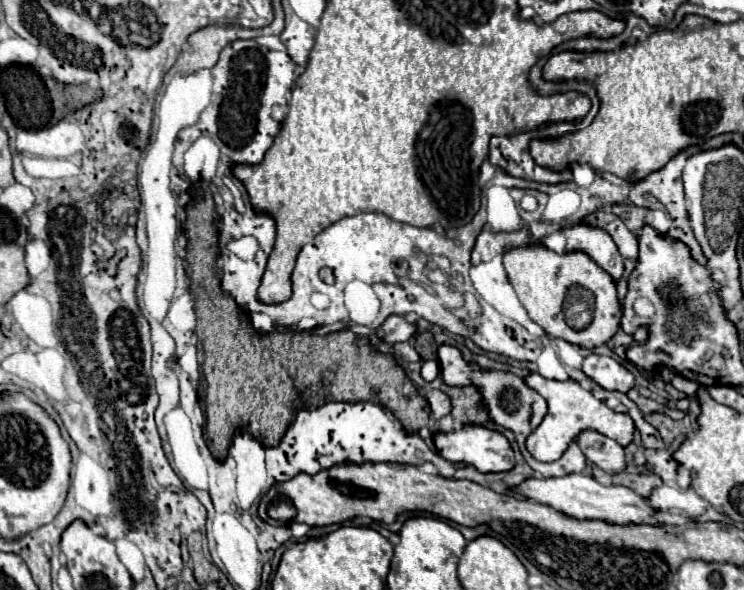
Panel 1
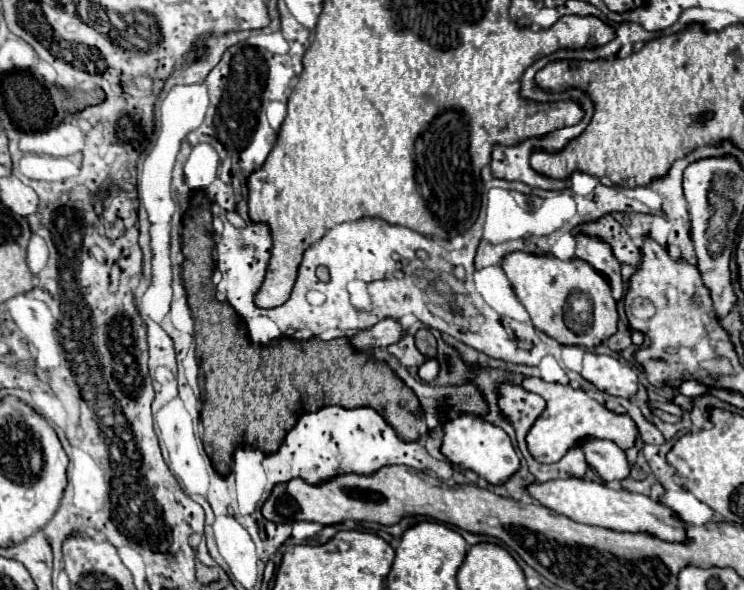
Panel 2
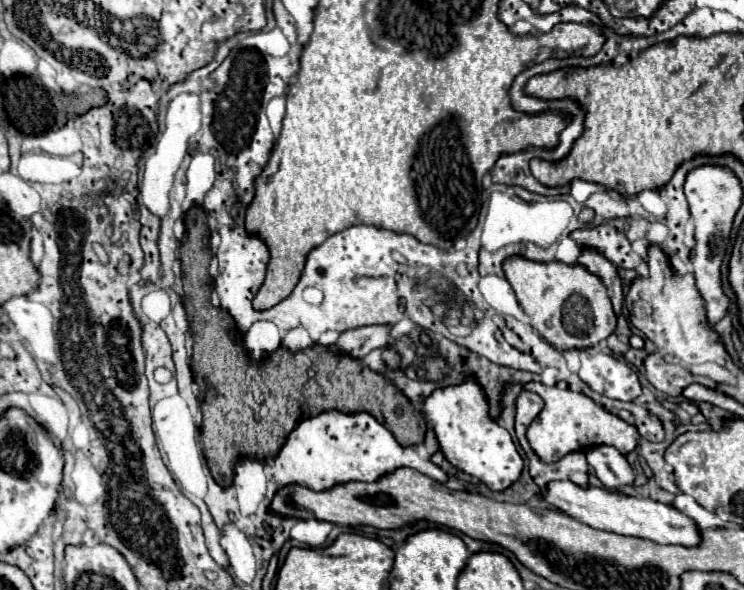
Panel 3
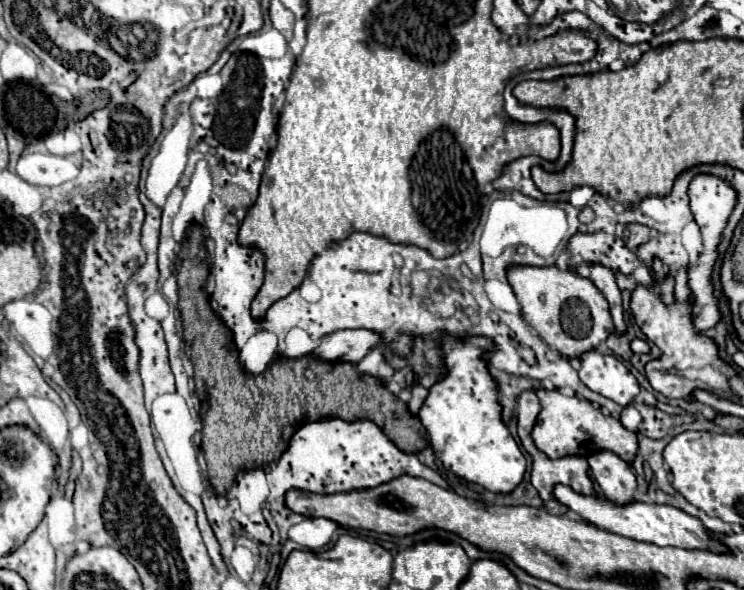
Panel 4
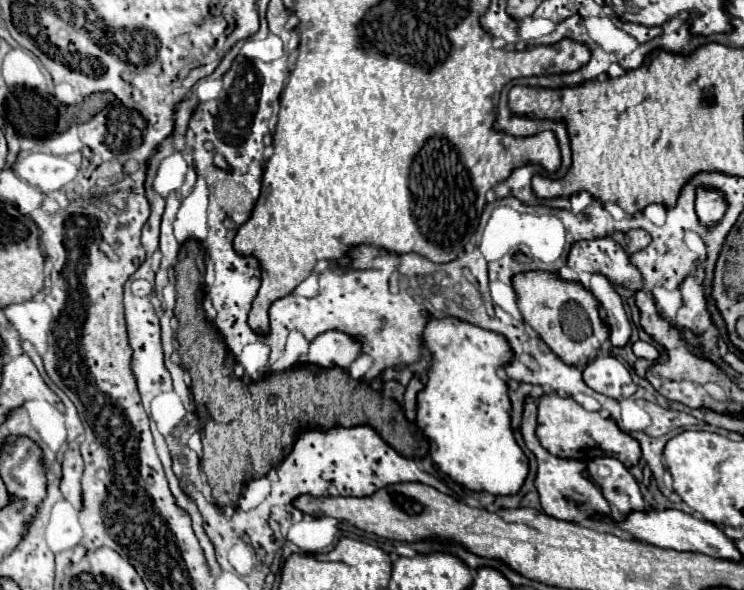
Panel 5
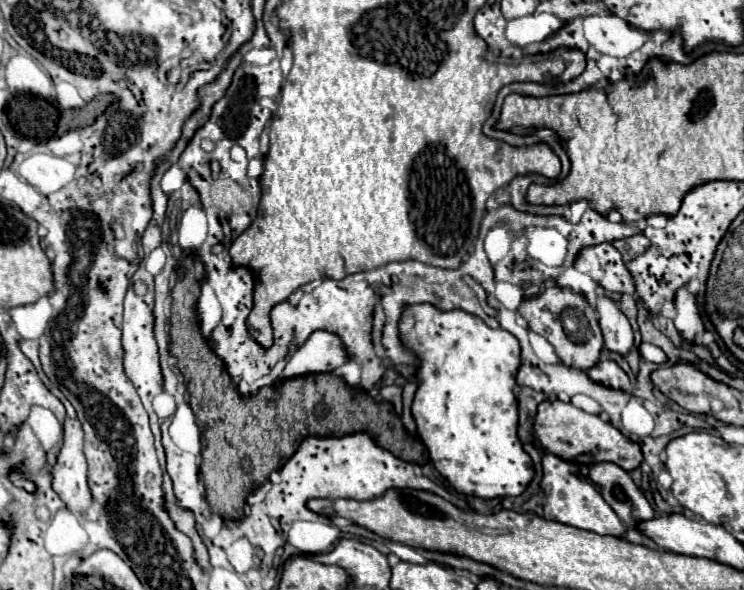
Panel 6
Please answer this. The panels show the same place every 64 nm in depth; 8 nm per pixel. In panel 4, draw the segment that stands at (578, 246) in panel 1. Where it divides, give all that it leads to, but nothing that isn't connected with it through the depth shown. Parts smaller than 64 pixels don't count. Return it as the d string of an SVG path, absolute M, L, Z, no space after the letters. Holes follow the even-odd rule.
M592 264L590 266L590 278L610 304L610 314L614 318L616 334L626 332L626 324L622 318L622 294L620 294L620 288L616 284L616 274L602 264Z

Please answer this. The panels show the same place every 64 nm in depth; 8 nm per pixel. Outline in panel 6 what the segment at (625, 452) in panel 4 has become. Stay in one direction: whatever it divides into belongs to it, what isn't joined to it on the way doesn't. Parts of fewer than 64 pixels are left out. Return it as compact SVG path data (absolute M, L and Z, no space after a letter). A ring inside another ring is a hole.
M544 400L538 404L538 412L534 418L534 434L540 444L554 456L574 462L574 464L596 464L596 462L614 462L624 470L634 470L642 462L642 450L636 442L628 440L618 428L610 422L604 422L596 414L588 414L576 408L572 402L562 400Z

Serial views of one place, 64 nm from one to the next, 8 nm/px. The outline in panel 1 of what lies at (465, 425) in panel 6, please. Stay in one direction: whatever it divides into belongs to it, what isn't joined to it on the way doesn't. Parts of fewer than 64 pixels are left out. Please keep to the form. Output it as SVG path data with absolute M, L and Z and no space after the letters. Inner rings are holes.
M468 426L462 432L436 432L434 434L434 446L438 456L442 456L448 462L464 462L476 466L480 472L504 472L514 466L514 452L508 440L494 430L482 428L482 426Z

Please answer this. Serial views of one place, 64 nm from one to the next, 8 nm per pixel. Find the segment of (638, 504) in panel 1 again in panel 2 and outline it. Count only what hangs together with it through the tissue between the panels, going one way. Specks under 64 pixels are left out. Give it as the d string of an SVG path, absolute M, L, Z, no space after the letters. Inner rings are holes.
M564 478L564 480L548 480L534 482L528 488L528 494L538 500L542 506L564 514L576 522L602 526L618 532L648 532L666 542L686 542L686 530L682 522L674 516L672 510L660 506L656 500L630 492L630 490L612 490L606 484L592 482L586 478Z

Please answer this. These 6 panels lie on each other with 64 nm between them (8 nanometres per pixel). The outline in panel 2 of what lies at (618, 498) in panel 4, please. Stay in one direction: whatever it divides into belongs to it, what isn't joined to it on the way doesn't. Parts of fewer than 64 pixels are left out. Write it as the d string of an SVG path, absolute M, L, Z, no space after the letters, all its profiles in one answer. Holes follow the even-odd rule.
M588 436L580 448L586 462L600 474L602 480L622 480L630 474L624 450L612 444L612 440L592 440L592 436Z

